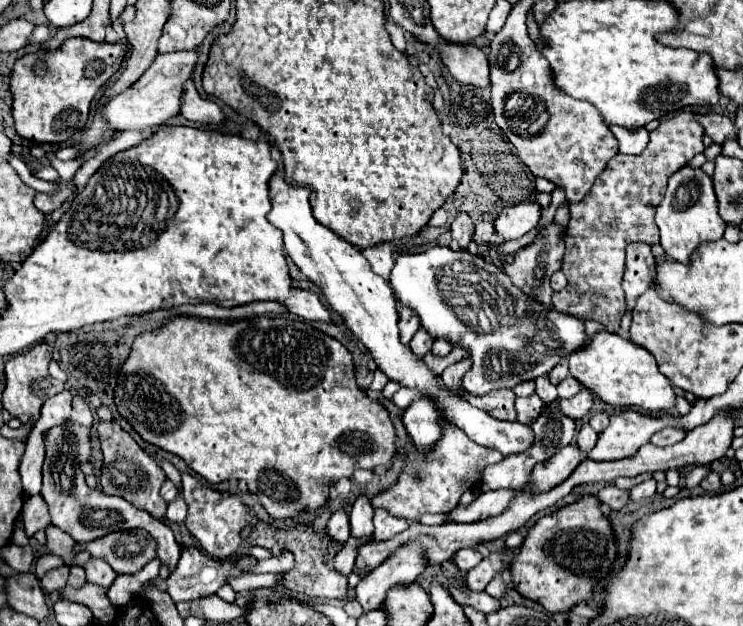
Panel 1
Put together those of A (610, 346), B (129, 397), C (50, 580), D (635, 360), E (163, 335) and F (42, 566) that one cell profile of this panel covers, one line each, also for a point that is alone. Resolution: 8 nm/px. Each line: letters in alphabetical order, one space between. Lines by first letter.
A D
B E
C
F

